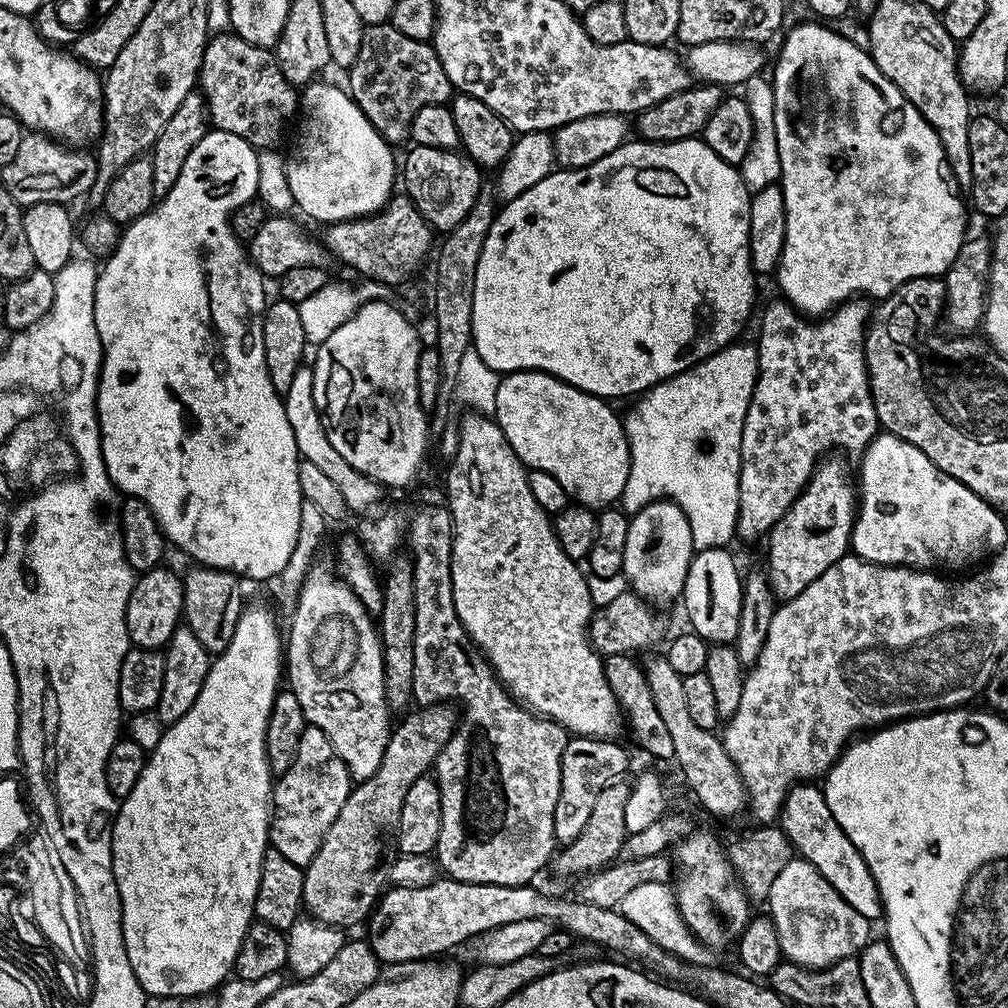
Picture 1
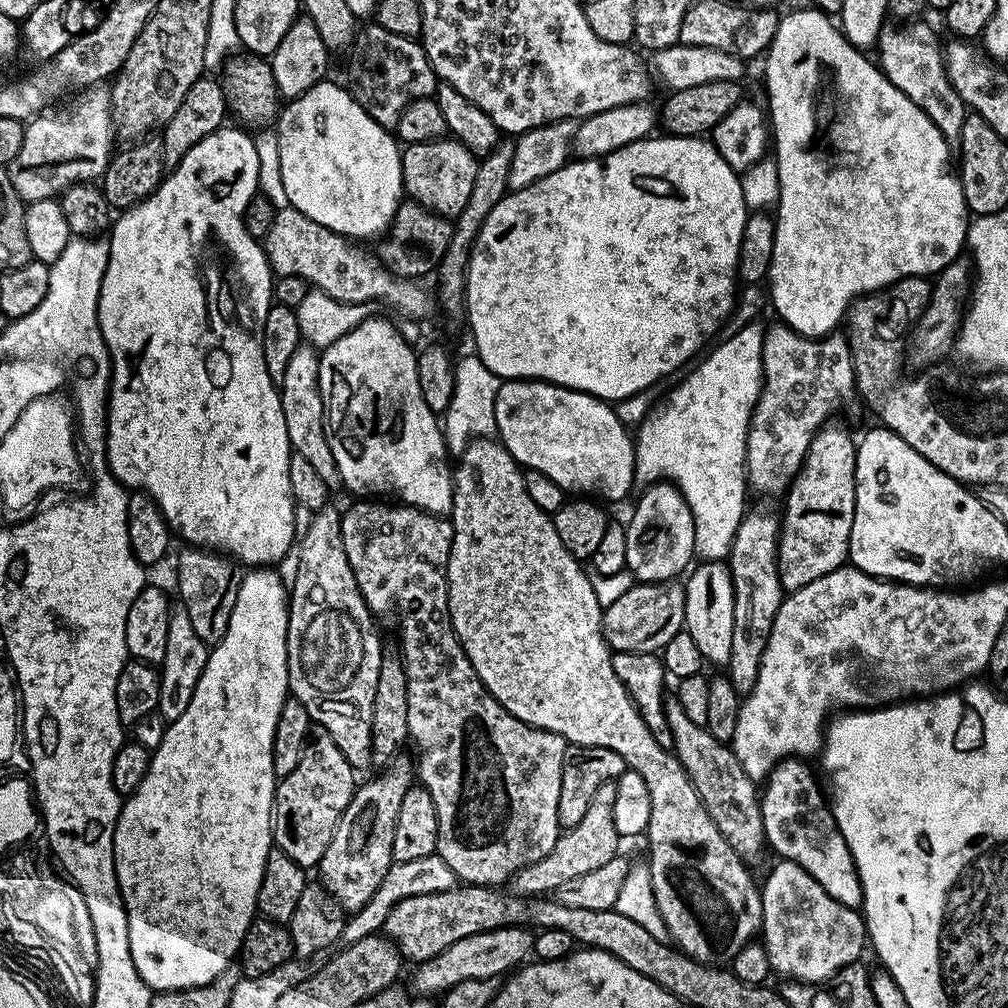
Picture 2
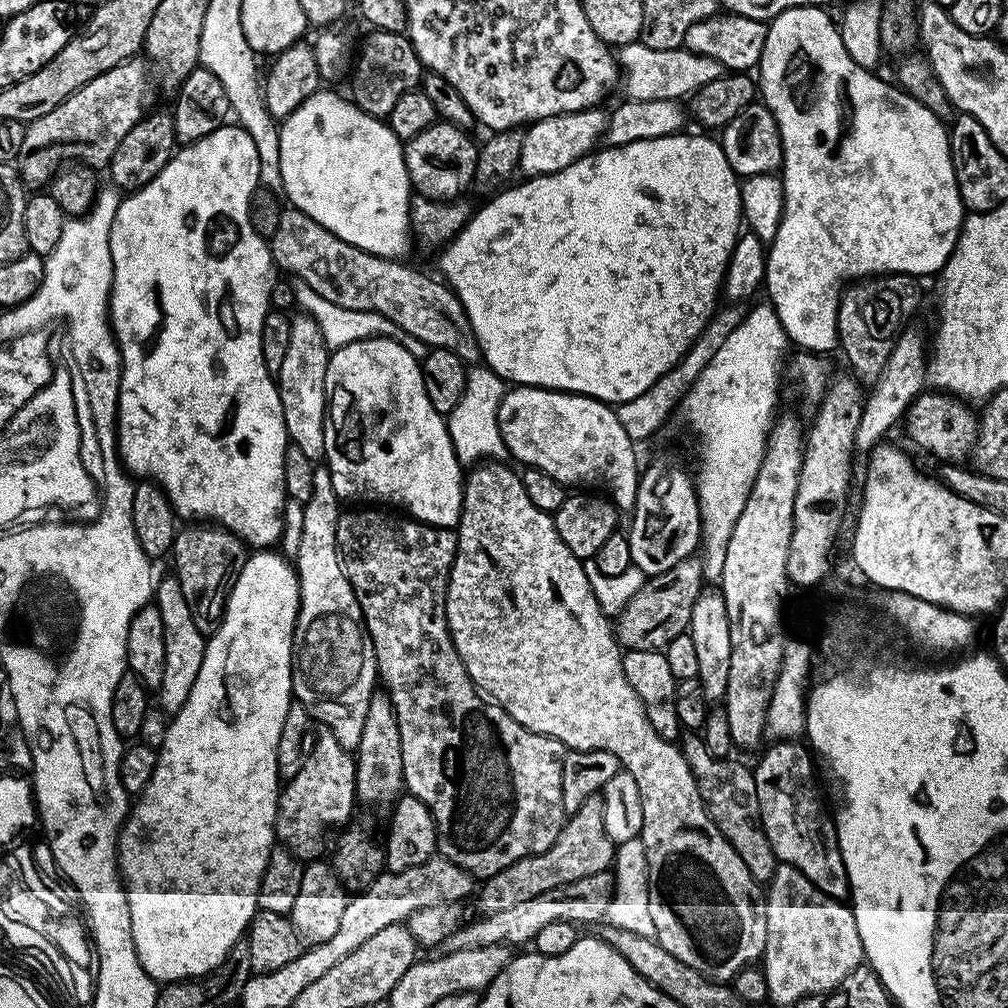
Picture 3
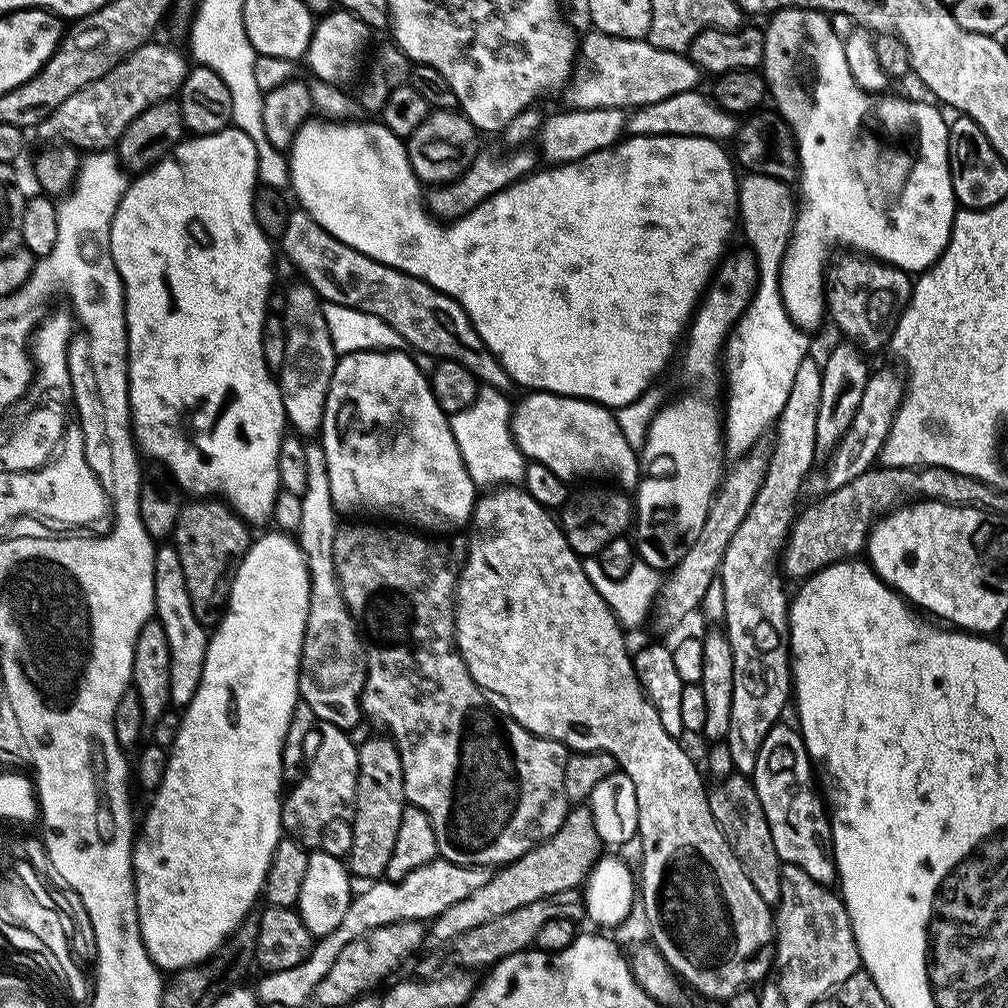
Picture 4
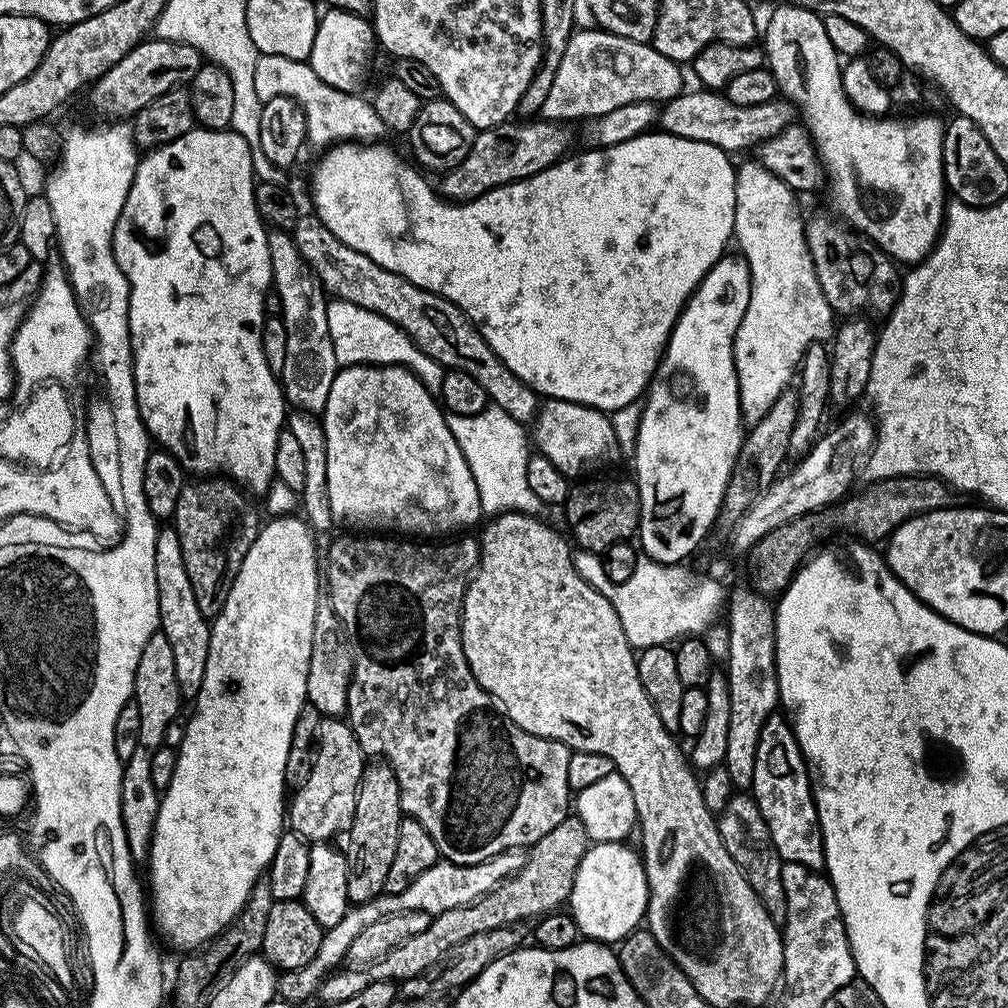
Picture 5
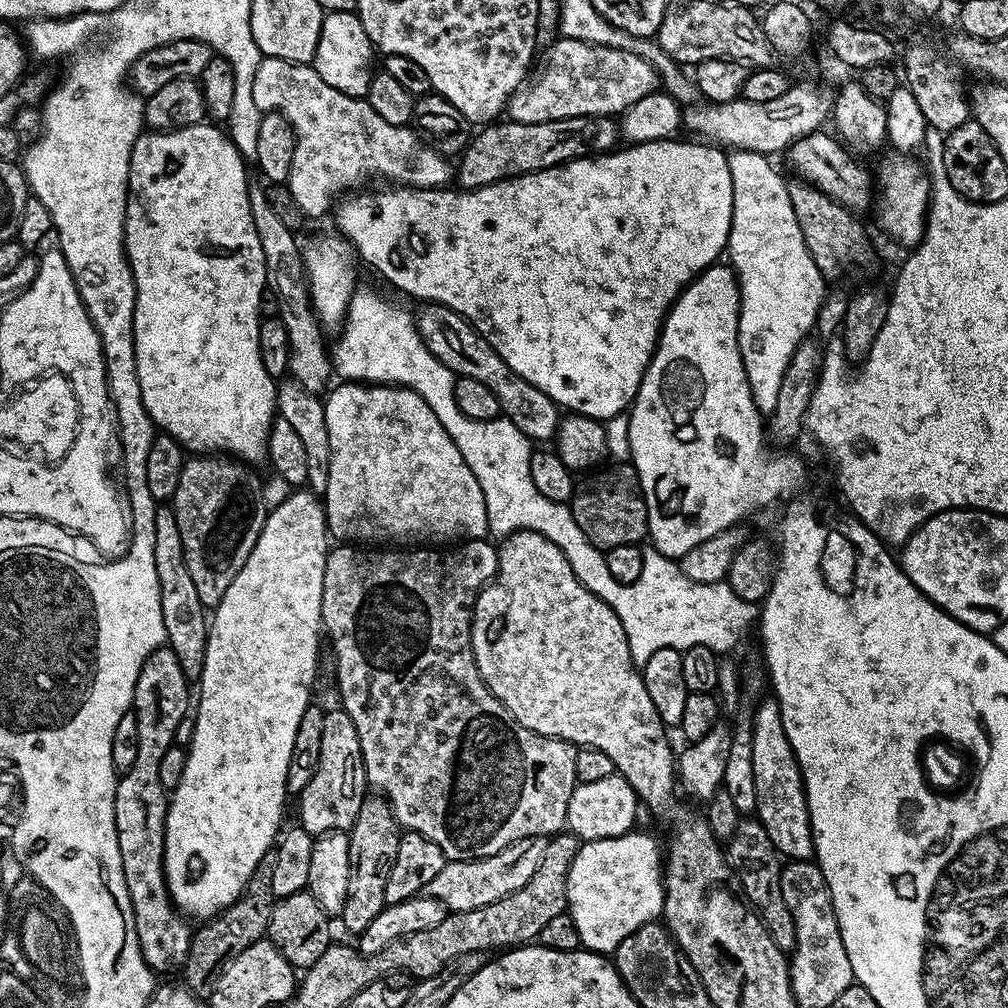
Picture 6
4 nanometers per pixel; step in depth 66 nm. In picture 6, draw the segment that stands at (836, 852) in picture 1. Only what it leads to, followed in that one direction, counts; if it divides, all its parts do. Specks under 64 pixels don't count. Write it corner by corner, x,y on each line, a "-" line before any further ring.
774,698
768,700
761,699
760,705
756,708
756,713
750,716
752,721
752,749
754,750
754,786
758,790
758,802
756,812
760,825
770,834
770,842
774,842
777,852
781,857
789,861
812,860
816,847
812,841
812,827
810,826
810,814
808,813
808,803
804,793
804,779
800,773
798,762
794,758
794,750
786,738
786,730
782,726
782,714
780,704

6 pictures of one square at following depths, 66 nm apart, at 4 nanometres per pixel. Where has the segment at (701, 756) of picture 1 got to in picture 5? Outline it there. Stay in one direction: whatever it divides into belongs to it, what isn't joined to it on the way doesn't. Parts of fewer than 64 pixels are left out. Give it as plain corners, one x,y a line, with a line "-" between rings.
733,794
730,802
718,813
718,823
722,842
726,850
730,850
730,858
738,862
738,870
746,874
746,882
750,882
750,890
758,894
762,906
766,906
766,914
778,926
783,925
786,918
786,890
782,890
780,865
782,863
778,850
774,846
774,838
770,838
770,830
766,826
766,818
762,818
762,810
758,810
756,801
748,794

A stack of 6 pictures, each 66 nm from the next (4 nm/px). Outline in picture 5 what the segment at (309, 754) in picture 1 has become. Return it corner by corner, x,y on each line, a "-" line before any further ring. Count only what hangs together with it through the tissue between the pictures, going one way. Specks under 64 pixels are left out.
321,719
316,738
310,778
306,778
304,785
291,793
286,808
286,824
306,841
328,842
333,839
335,832
347,833
352,825
366,757
347,719

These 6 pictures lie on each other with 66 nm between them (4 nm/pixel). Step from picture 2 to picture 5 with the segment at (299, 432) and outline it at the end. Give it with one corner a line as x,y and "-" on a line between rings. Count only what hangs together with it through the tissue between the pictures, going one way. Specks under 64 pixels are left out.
272,228
268,234
272,288
282,300
281,317
286,326
286,362
278,373
284,399
293,409
313,414
323,413
330,386
334,382
338,365
334,358
334,342
328,325
328,302
323,284
306,258
298,254
291,231

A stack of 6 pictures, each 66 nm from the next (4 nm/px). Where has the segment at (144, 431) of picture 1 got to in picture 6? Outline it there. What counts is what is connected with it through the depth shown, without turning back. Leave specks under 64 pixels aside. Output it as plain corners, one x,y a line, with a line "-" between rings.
212,122
203,124
195,124
194,126
186,126
179,128
173,132
154,132
145,131
134,142
134,150
130,154
130,170
128,171
128,205
124,211
124,252
128,256
128,265
132,268
132,277
136,283
136,305
134,306
134,314
132,315
132,345
134,346
134,358
136,359
136,377
138,378
138,386
140,387
140,397
142,398
142,406
146,410
146,414
152,419
153,425
163,435
174,437
180,443
181,448
188,454
227,454
235,459
245,462
253,462
252,460
263,461
268,455
268,435
272,429
272,422
277,415
276,411
276,389
277,381
270,374
266,374
266,366
262,366
262,354
258,354
258,330
260,329
261,315
259,312
259,299
264,288
267,285
266,278
266,258
262,258
262,242
258,242
258,230
254,230
254,218
250,218
250,198
248,197
248,185
250,177
244,167
246,161
241,156
240,151
236,149
227,131
216,128
217,125

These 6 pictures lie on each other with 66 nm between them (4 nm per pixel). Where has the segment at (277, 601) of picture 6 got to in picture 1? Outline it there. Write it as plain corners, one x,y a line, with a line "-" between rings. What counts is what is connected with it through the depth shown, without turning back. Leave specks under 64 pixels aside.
252,604
241,611
234,638
228,649
211,661
206,682
202,682
202,690
198,690
198,698
194,698
194,706
190,706
190,710
186,710
186,714
182,714
178,722
165,727
158,746
147,753
142,774
138,782
134,782
134,790
130,790
130,794
119,801
114,813
112,873
122,906
124,945
130,958
130,966
148,996
203,996
219,989
229,979
236,963
236,955
242,946
242,938
249,924
253,923
258,878
264,865
264,854
270,847
268,825
274,777
268,769
266,758
266,726
270,722
274,698
282,688
282,632
281,629
280,632
276,629
276,622
278,620
271,607
268,609
260,604

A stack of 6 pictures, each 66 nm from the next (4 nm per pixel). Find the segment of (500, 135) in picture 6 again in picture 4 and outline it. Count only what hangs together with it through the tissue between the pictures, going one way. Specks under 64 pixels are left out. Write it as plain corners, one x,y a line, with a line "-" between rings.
531,147
508,148
503,151
477,151
468,169
457,180
429,187
426,192
426,207
430,215
435,216
441,222
451,222
462,218
466,214
470,214
470,210
482,206
482,202
486,202
495,192
501,192
503,188
509,188
517,180
523,180
525,176
531,176
533,172
537,171
538,156

